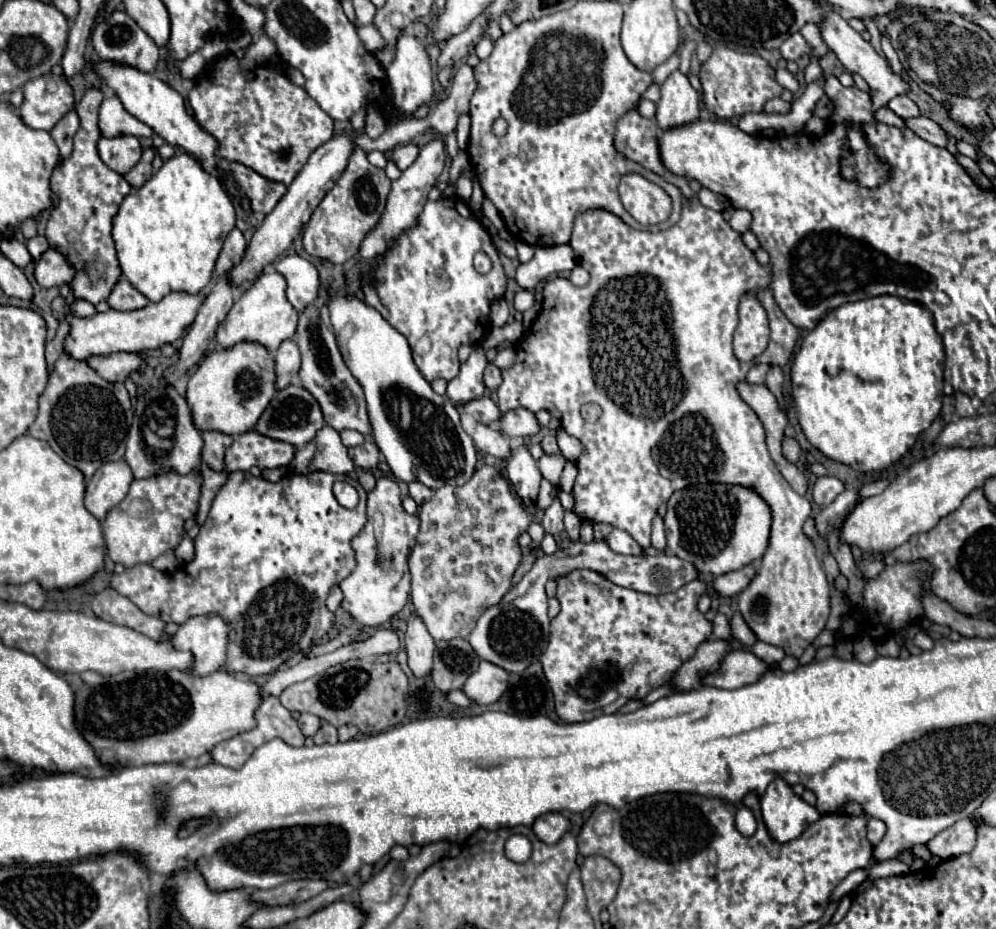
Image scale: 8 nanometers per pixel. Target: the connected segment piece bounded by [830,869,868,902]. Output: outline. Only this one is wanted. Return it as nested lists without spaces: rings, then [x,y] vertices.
[[[859,869],[851,872],[842,883],[839,883],[838,886],[836,886],[832,892],[830,902],[839,901],[844,895],[851,893],[852,890],[862,884],[867,877],[868,871],[866,869]]]

